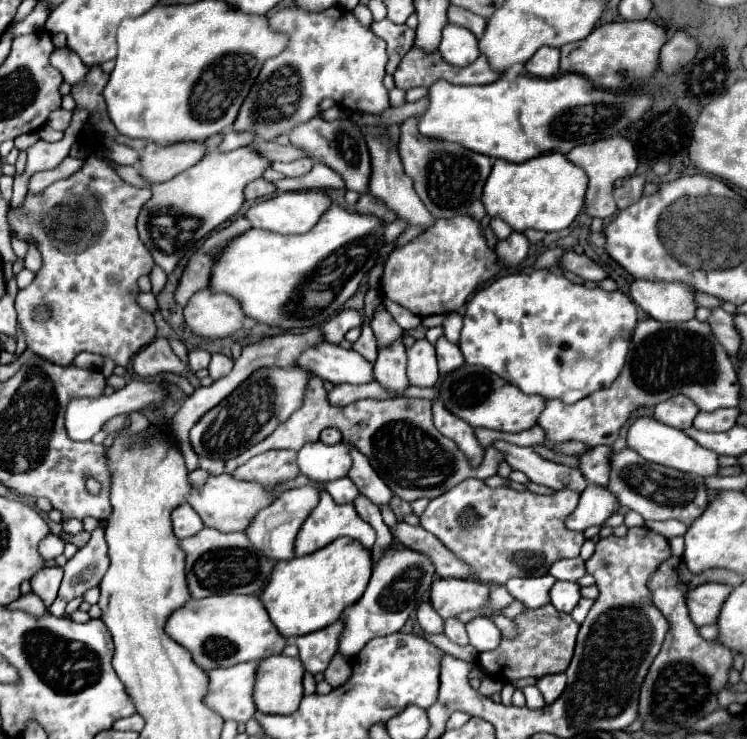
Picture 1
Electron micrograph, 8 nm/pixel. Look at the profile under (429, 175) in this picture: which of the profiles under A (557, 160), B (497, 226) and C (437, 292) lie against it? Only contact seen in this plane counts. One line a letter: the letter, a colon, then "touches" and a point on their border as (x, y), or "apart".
A: touches (487, 179)
B: apart
C: touches (452, 216)

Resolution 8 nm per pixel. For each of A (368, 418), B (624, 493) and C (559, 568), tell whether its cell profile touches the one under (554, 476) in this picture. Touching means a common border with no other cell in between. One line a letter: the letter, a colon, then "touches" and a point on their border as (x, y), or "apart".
A: touches (499, 452)
B: apart
C: apart

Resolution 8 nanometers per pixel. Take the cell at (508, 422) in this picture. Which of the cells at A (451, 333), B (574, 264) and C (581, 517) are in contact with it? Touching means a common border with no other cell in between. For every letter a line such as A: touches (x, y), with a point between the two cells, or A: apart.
A: apart
B: apart
C: apart

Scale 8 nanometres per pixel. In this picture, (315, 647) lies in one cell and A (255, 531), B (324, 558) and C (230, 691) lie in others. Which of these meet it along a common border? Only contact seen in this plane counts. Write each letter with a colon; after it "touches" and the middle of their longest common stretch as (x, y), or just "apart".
A: apart
B: touches (316, 630)
C: apart

